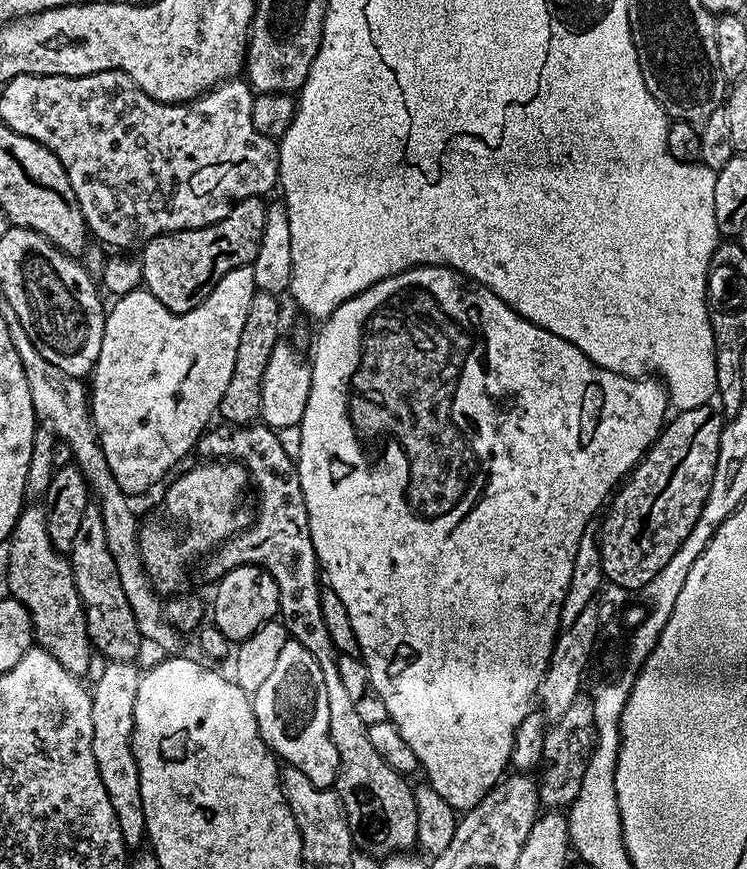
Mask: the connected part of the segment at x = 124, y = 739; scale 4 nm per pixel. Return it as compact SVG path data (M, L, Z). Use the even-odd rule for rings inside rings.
M113 660L102 670L102 678L96 680L90 688L92 709L90 715L94 722L94 762L98 766L98 774L102 778L102 786L106 786L106 794L110 798L110 806L114 806L114 818L118 818L118 830L122 830L122 838L129 849L139 849L146 840L146 818L142 810L142 786L138 778L138 762L132 749L132 731L134 730L134 698L138 698L138 682L142 675L135 663L127 660Z

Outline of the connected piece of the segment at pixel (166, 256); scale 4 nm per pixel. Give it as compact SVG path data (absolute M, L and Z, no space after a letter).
M251 196L240 200L230 210L230 214L226 214L226 218L210 226L187 228L181 232L166 232L162 236L156 236L143 245L144 256L139 257L143 287L172 312L194 310L204 299L210 297L214 286L218 286L218 282L222 282L222 278L226 278L230 270L251 265L252 259L258 254L258 246L262 246L262 226L266 226L265 201L261 197Z

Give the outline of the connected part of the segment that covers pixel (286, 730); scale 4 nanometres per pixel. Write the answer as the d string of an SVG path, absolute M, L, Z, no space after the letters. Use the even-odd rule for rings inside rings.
M289 638L286 646L282 646L282 654L274 666L270 678L258 686L258 690L251 697L254 718L258 722L260 736L272 749L273 753L287 767L302 770L310 782L319 788L332 788L338 774L338 750L334 750L334 742L328 737L330 734L330 713L326 707L326 682L314 654L306 650L298 641Z

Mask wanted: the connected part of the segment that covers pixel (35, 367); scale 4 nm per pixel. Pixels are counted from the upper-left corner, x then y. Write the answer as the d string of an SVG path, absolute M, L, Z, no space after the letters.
M5 307L2 319L10 330L10 342L14 342L14 350L18 350L18 358L22 362L22 370L26 370L26 386L30 386L30 402L36 411L36 419L45 428L55 434L61 445L72 451L71 463L85 476L89 493L95 503L100 506L102 527L106 529L106 546L110 546L110 558L114 558L114 566L118 566L118 579L122 582L122 590L126 590L126 602L130 602L130 610L134 610L134 620L138 622L138 630L145 641L157 644L164 654L172 654L182 640L177 632L164 619L164 605L161 593L153 588L140 558L140 526L136 520L136 512L132 509L129 493L118 486L118 478L114 478L114 470L110 470L110 462L106 462L106 454L100 445L100 436L92 423L92 410L89 397L86 395L86 384L79 376L66 374L66 370L58 370L42 354L38 354L38 346L30 342L26 330L22 330L22 322L18 322L18 314Z

